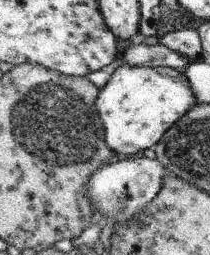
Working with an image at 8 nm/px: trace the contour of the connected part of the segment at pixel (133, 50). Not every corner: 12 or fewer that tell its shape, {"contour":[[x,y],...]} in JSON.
{"contour":[[161,43],[121,48],[131,66],[184,72],[191,61]]}

